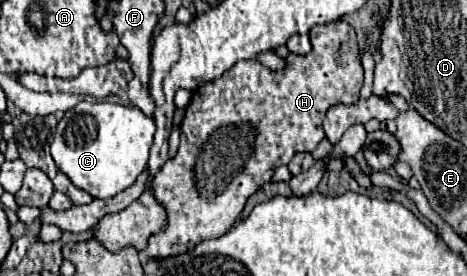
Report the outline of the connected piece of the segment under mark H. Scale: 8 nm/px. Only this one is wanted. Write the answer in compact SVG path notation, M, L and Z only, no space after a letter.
M345 20L311 28L313 50L307 56L289 54L283 72L271 72L261 62L237 62L223 78L199 86L185 108L181 122L181 144L173 160L165 162L153 178L151 190L155 200L167 212L167 224L149 238L147 256L165 258L195 248L201 240L225 234L241 216L249 196L253 196L265 182L267 174L281 164L289 164L297 152L313 152L323 140L323 118L337 106L351 106L359 100L363 86L363 66L355 30Z

